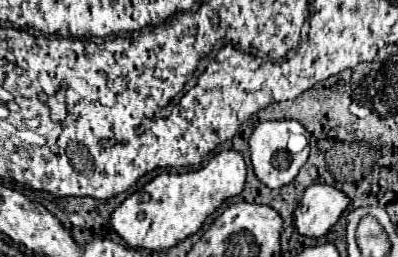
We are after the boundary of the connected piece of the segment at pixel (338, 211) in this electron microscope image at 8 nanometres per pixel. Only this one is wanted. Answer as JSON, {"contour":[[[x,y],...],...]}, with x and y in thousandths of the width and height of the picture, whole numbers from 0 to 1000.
{"contour":[[[784,716],[739,817],[739,879],[759,918],[814,918],[879,802],[879,770],[824,716]]]}

